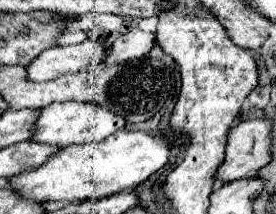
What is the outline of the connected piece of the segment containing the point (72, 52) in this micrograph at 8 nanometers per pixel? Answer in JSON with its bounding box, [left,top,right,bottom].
[27,38,111,80]

